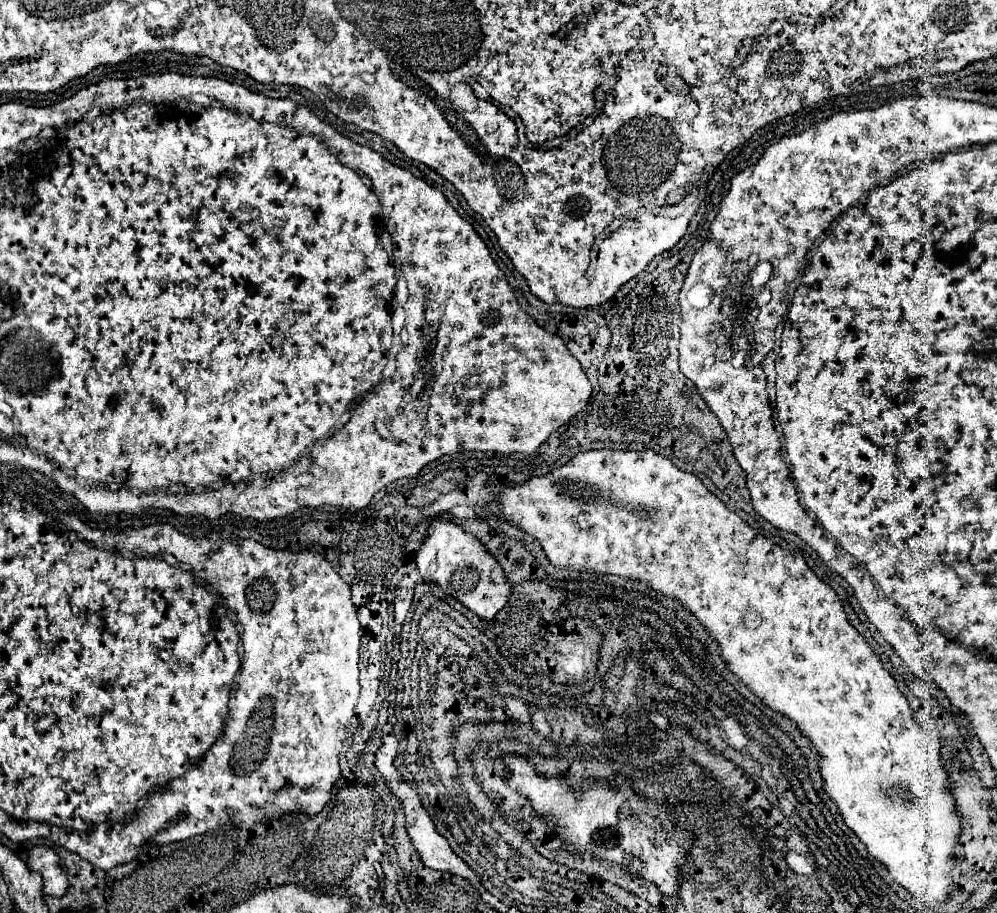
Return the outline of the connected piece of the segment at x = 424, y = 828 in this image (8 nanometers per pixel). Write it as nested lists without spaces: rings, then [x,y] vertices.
[[[379,757],[379,771],[383,773],[383,777],[385,777],[385,781],[389,786],[390,790],[397,796],[401,801],[403,801],[403,809],[405,809],[405,819],[407,819],[407,823],[405,823],[405,827],[407,827],[407,833],[409,833],[409,837],[411,837],[411,841],[415,843],[415,849],[419,851],[419,855],[421,855],[421,861],[423,861],[423,865],[425,867],[429,867],[429,869],[437,869],[437,871],[449,871],[449,873],[453,873],[453,875],[459,875],[459,877],[463,877],[463,879],[467,879],[467,881],[471,881],[479,891],[483,891],[485,887],[481,885],[481,877],[457,855],[457,853],[453,853],[453,849],[449,847],[449,843],[447,843],[447,839],[443,837],[443,835],[439,835],[437,833],[437,829],[435,829],[435,825],[433,825],[433,821],[431,821],[431,817],[427,815],[427,811],[423,809],[423,805],[421,805],[421,797],[403,781],[403,777],[401,777],[401,773],[397,771],[397,767],[395,767],[395,761],[389,761],[389,759],[381,759]]]

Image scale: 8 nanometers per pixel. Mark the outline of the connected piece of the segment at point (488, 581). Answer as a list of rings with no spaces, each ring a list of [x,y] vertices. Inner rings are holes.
[[[441,519],[431,523],[429,535],[415,555],[415,563],[419,571],[417,577],[443,587],[447,595],[459,599],[469,611],[473,611],[481,619],[493,619],[509,599],[511,585],[505,581],[501,565],[485,551],[479,539],[449,521]]]

